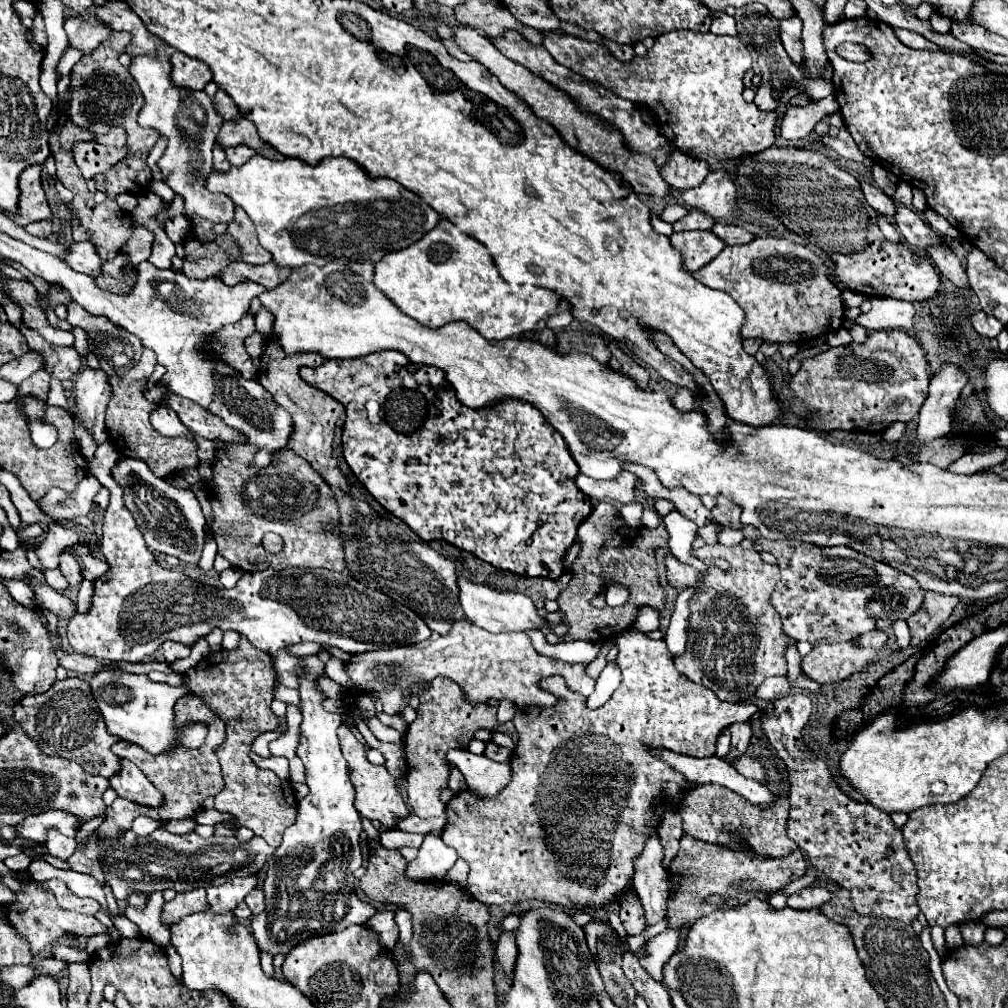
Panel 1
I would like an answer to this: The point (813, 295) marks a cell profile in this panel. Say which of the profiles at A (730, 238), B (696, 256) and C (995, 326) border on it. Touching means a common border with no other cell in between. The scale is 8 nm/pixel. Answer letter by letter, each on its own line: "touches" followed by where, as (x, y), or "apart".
A: touches (741, 244)
B: touches (708, 262)
C: apart

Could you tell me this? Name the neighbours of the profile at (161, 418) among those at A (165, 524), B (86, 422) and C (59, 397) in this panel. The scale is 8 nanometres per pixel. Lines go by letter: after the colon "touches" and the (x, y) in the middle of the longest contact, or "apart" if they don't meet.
A: apart
B: apart
C: apart

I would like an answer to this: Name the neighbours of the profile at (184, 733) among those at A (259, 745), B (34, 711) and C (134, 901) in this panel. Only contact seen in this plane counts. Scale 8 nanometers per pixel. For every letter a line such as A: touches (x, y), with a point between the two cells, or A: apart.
A: apart
B: touches (101, 712)
C: apart

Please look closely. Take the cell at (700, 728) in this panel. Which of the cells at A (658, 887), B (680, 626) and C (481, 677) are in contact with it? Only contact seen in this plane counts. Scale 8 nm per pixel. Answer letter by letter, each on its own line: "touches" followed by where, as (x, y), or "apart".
A: touches (638, 854)
B: touches (667, 648)
C: touches (553, 693)

